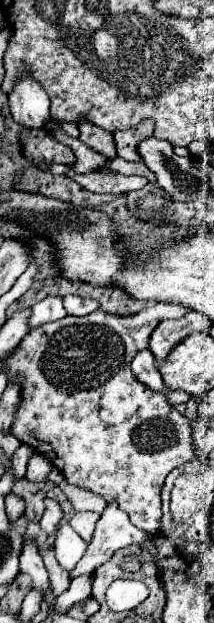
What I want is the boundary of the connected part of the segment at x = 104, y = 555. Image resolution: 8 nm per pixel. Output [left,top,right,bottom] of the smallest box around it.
[70,502,154,578]

